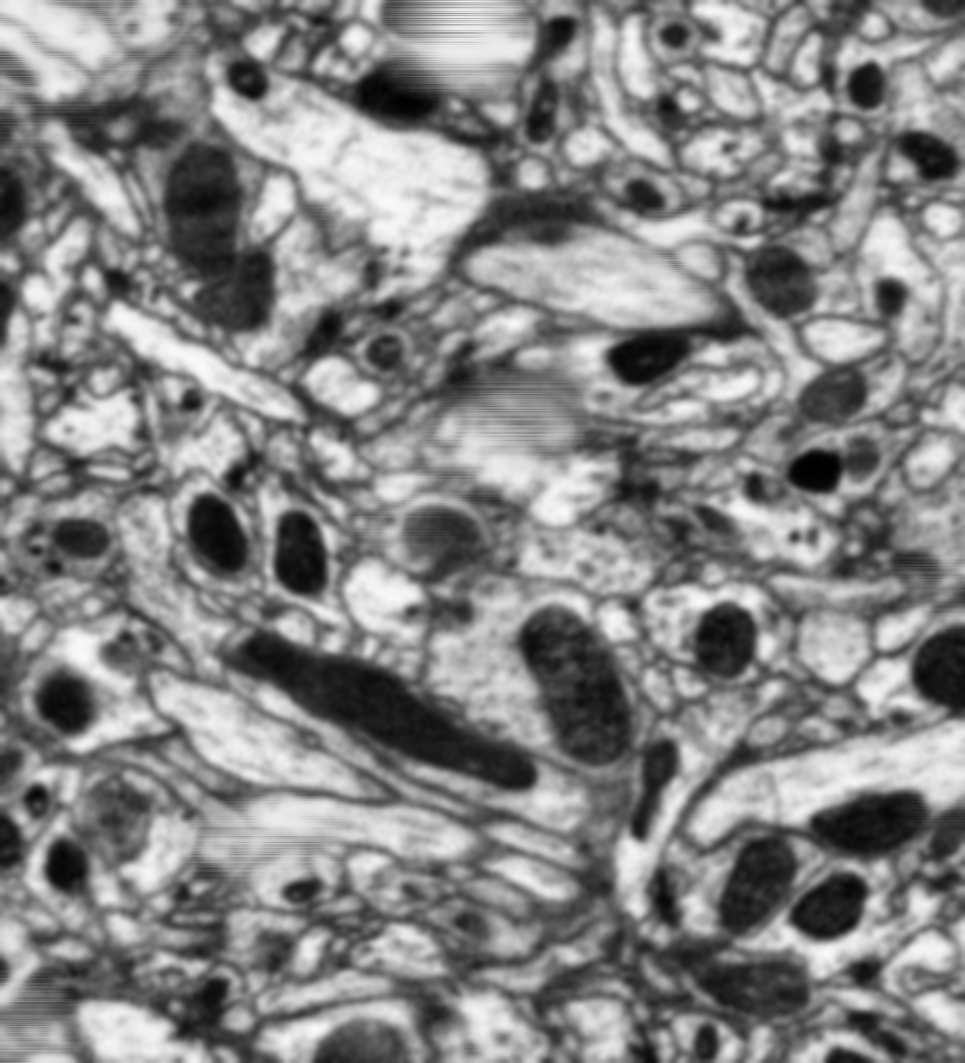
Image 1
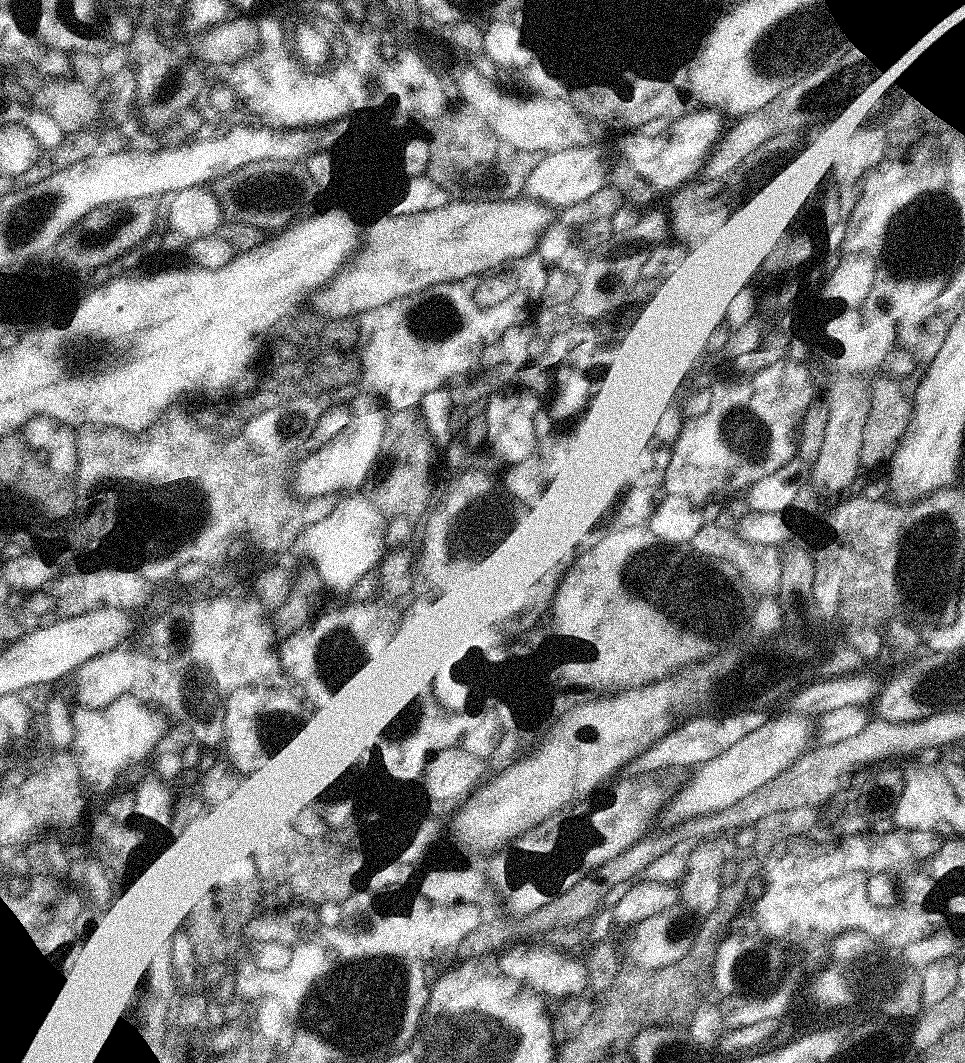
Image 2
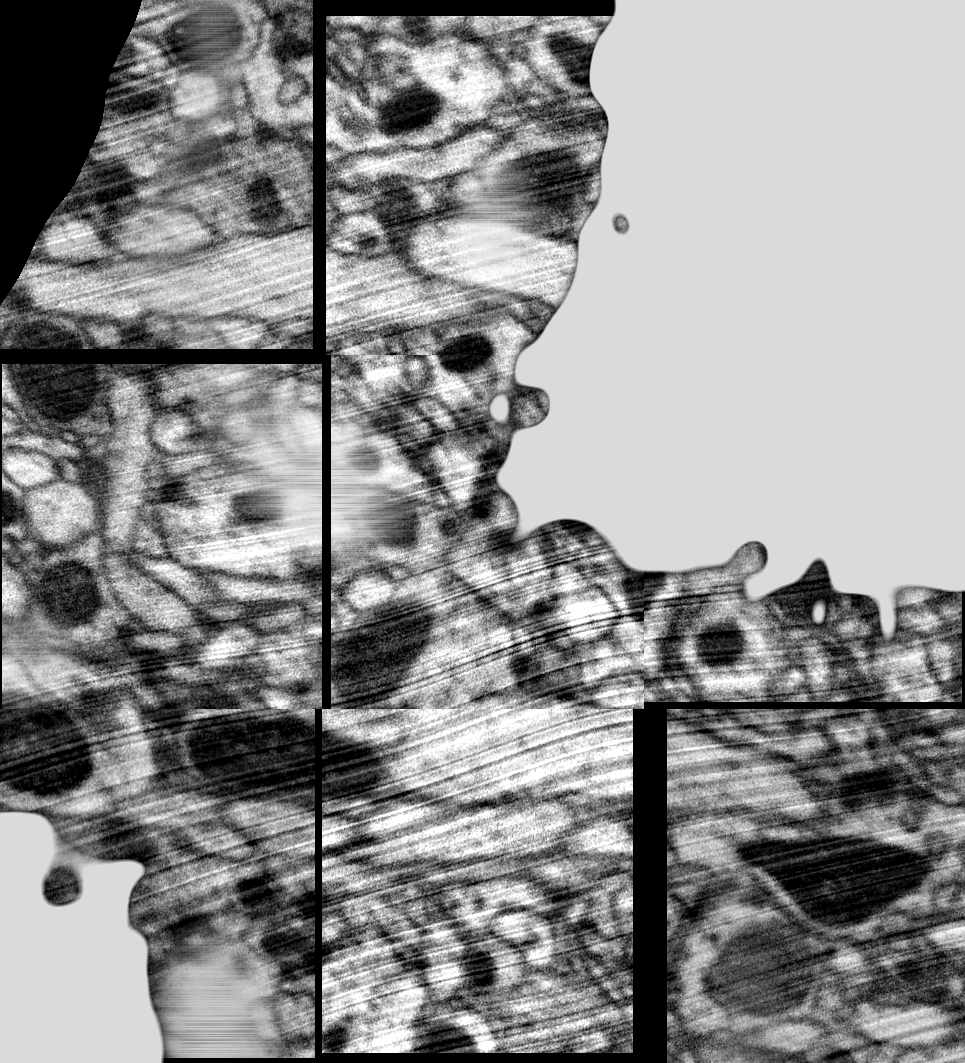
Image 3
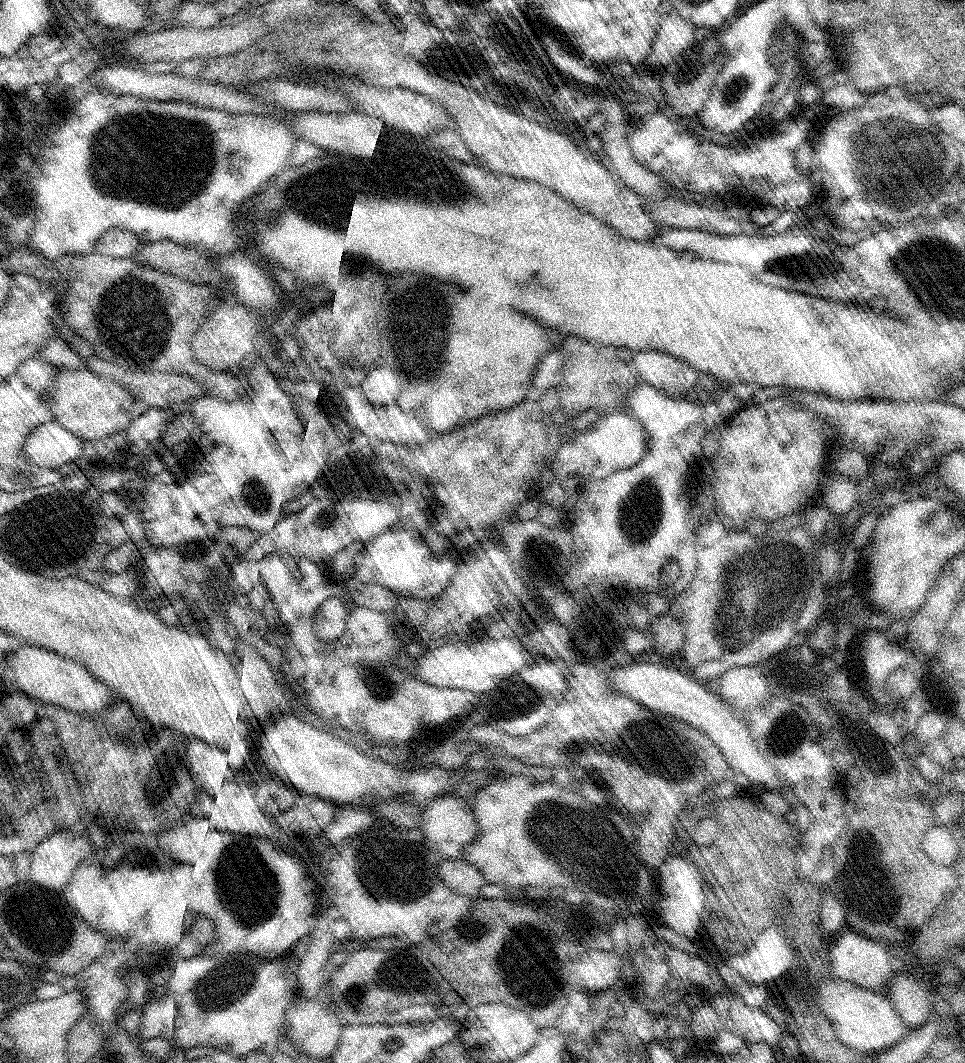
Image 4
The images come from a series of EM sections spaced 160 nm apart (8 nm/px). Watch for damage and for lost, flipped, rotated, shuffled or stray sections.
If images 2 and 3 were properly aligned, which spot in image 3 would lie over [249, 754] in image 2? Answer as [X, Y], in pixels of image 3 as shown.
[769, 645]

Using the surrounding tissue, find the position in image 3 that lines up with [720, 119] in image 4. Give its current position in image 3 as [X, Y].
[540, 955]

